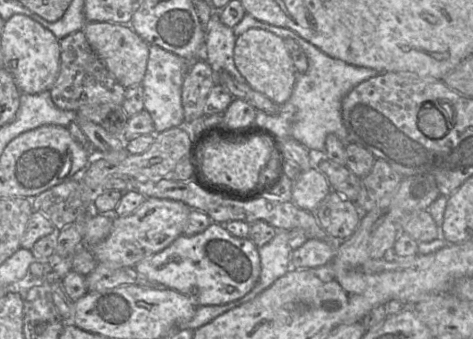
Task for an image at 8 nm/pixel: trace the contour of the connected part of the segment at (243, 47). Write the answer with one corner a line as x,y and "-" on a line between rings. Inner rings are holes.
259,28
246,30
236,38
234,62
246,83
254,90
279,105
289,100
294,89
297,72
281,37

